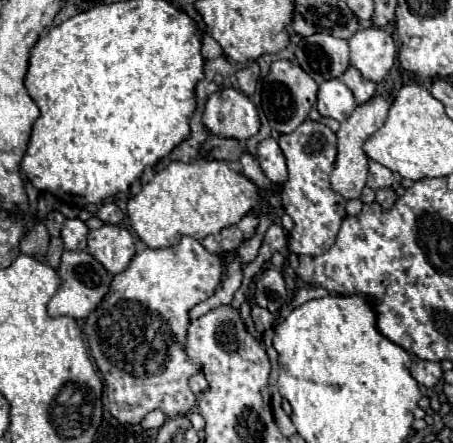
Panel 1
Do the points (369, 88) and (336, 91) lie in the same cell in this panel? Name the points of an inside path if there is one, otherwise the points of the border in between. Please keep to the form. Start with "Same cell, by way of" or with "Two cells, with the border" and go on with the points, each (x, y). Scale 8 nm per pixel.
Two cells, with the border (341, 78), (341, 81), (348, 87), (348, 90), (351, 90), (351, 93), (353, 94), (353, 97), (355, 97), (355, 101), (358, 104)

